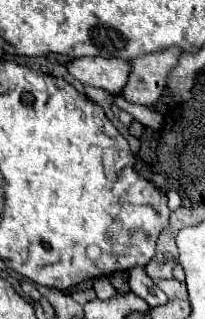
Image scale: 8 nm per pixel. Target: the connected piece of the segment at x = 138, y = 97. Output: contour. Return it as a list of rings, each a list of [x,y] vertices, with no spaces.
[[[162,50],[130,60],[130,76],[122,90],[126,102],[156,106],[166,90],[168,74],[178,64],[180,50]]]

